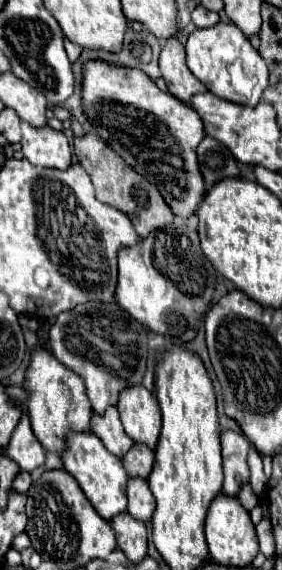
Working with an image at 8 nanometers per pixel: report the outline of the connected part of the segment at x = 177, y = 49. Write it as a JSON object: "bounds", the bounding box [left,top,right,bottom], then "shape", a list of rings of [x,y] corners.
{"bounds":[160,36,206,104],"shape":[[[178,36],[168,38],[168,42],[164,44],[160,54],[160,72],[162,72],[162,78],[166,80],[168,92],[186,104],[194,94],[206,90],[204,84],[188,70],[184,44],[180,42]]]}

